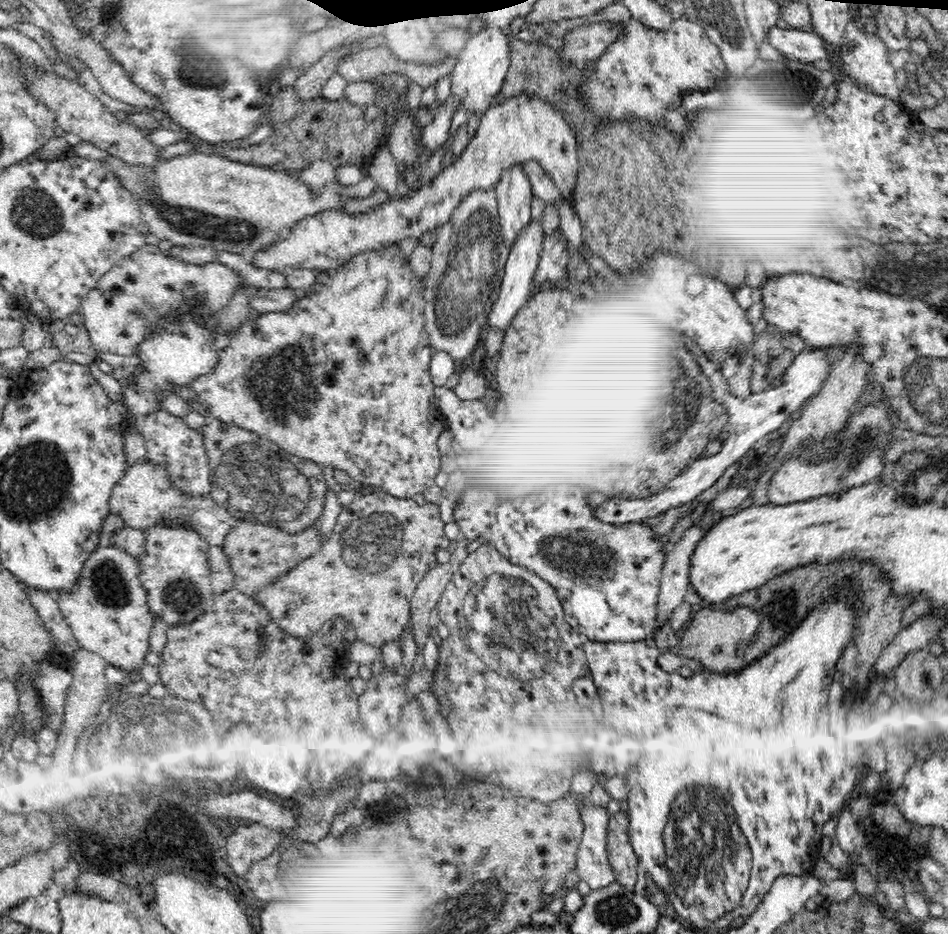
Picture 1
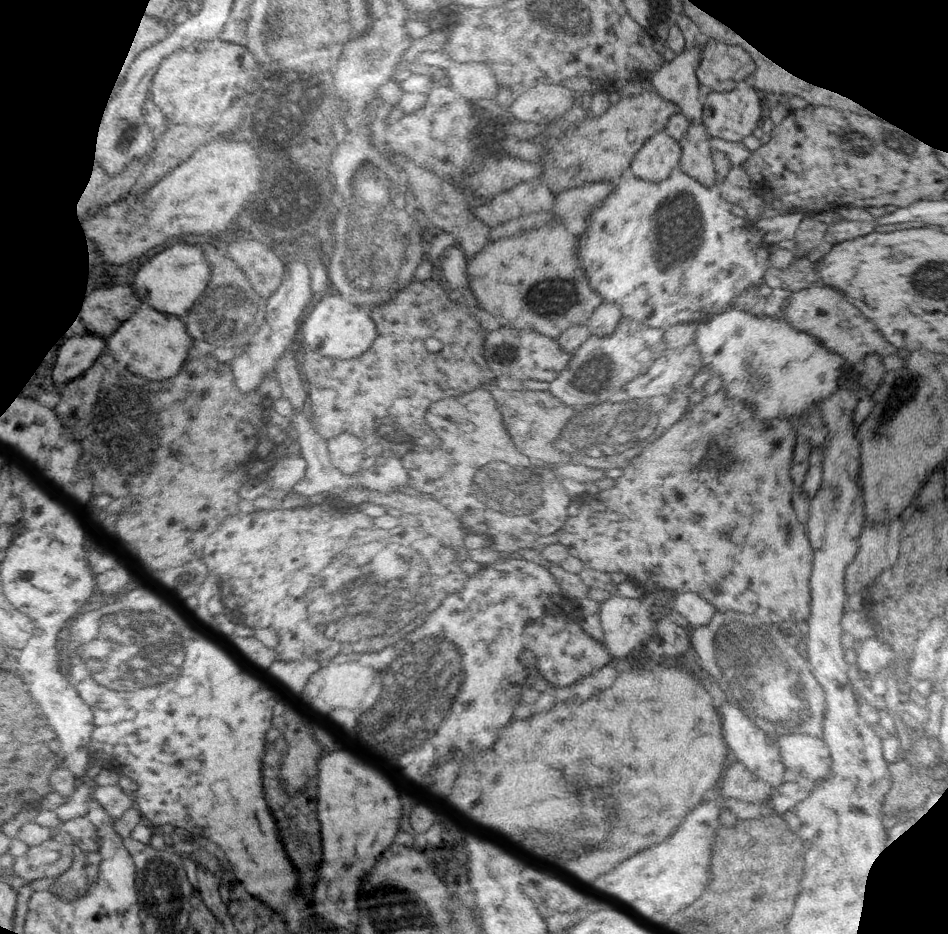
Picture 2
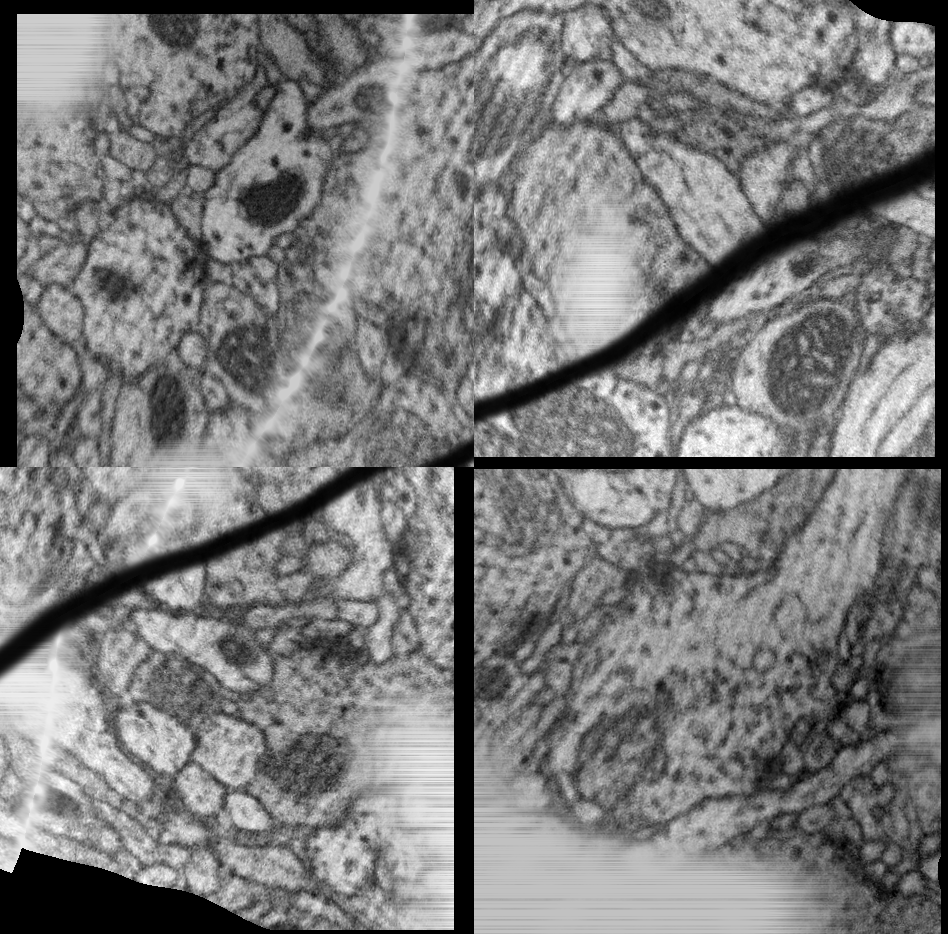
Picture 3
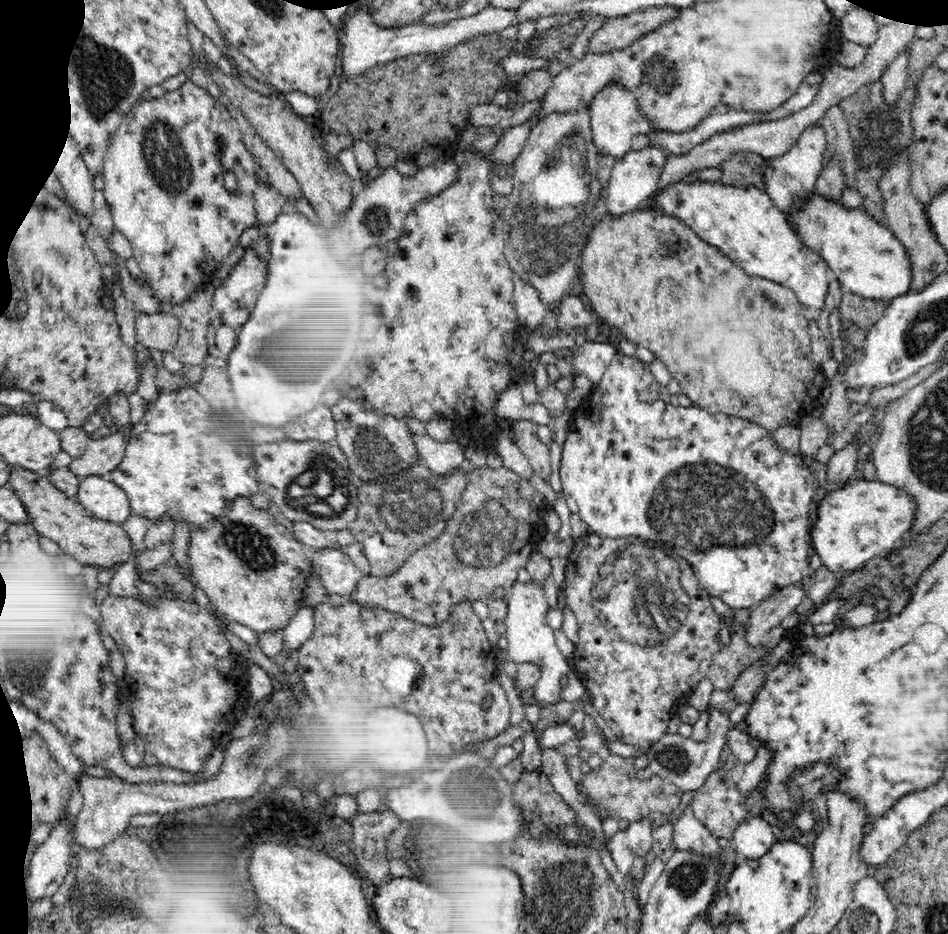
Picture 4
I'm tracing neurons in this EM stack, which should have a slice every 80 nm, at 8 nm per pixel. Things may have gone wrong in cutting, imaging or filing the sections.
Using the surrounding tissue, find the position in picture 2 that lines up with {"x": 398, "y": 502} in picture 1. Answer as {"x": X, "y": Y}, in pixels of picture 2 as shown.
{"x": 554, "y": 520}

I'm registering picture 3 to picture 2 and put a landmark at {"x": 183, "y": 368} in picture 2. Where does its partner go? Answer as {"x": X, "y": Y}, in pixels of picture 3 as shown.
{"x": 247, "y": 721}

